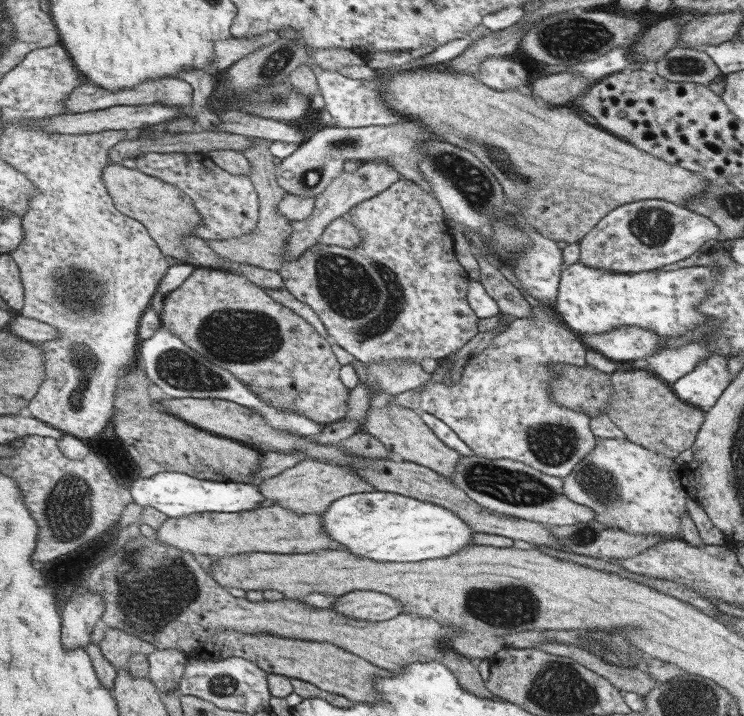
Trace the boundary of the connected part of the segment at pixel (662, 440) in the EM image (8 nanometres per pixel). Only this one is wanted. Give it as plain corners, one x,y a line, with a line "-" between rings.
619,368
617,372
609,374
609,388
611,394
605,414
631,444
637,444
653,454
661,454
669,460
675,460
681,452
693,446
693,440
705,420
705,412
677,400
675,394
671,394
669,384
657,380
651,372

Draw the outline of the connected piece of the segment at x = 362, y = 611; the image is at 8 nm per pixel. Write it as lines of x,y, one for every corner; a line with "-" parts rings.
355,590
339,596
333,610
357,620
385,622
397,618
403,612
403,604
401,600
393,600
393,596
387,596
383,592

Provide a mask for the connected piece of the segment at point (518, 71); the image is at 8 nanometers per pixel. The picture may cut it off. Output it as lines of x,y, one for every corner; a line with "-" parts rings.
485,56
481,60
483,62
479,62
477,72
473,76
485,86
493,90
515,90
515,86
519,84
529,86
527,70
523,70
521,64
511,62
503,56

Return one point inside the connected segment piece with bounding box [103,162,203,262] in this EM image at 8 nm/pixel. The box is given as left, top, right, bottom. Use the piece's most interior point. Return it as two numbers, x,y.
169,214

